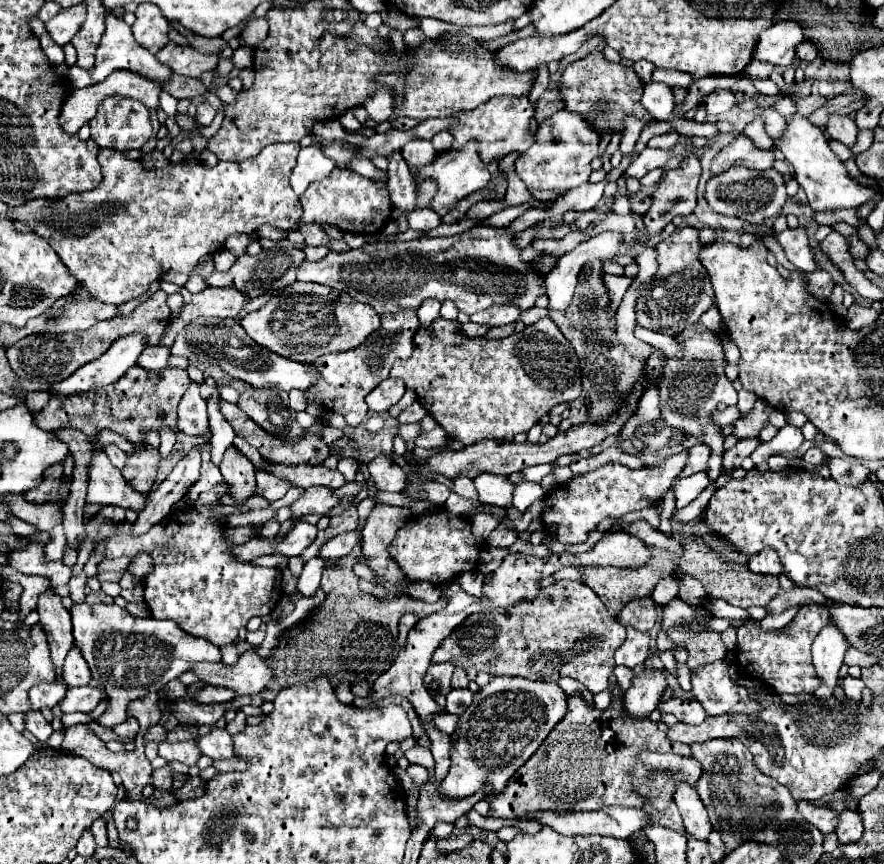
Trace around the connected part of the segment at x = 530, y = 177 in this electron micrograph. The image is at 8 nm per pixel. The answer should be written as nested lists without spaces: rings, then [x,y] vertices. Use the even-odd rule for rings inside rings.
[[[560,110],[538,126],[536,142],[522,156],[516,158],[516,174],[530,190],[566,192],[588,182],[588,176],[592,172],[590,162],[598,154],[598,144],[598,132],[584,118],[580,118],[580,114]]]

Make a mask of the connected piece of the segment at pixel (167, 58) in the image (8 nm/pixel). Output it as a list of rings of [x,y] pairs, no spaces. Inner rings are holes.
[[[168,42],[158,54],[156,58],[170,66],[174,74],[180,76],[188,76],[188,78],[200,78],[202,72],[214,70],[218,64],[216,56],[208,56],[202,54],[198,50],[194,50],[192,46],[178,46],[174,42]]]

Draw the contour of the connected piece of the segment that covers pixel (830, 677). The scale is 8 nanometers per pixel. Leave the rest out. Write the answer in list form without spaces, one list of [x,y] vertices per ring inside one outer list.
[[[834,626],[822,628],[822,632],[812,644],[814,668],[820,678],[820,686],[814,692],[816,698],[828,700],[834,696],[834,688],[840,684],[838,670],[842,666],[846,650],[848,650],[848,642],[840,630],[836,630]]]

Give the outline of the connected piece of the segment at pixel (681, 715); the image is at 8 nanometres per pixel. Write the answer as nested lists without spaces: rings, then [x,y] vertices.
[[[670,698],[666,702],[660,702],[658,710],[662,714],[674,714],[680,722],[686,722],[686,724],[702,724],[706,718],[706,712],[702,710],[700,702],[696,702],[696,700]]]

